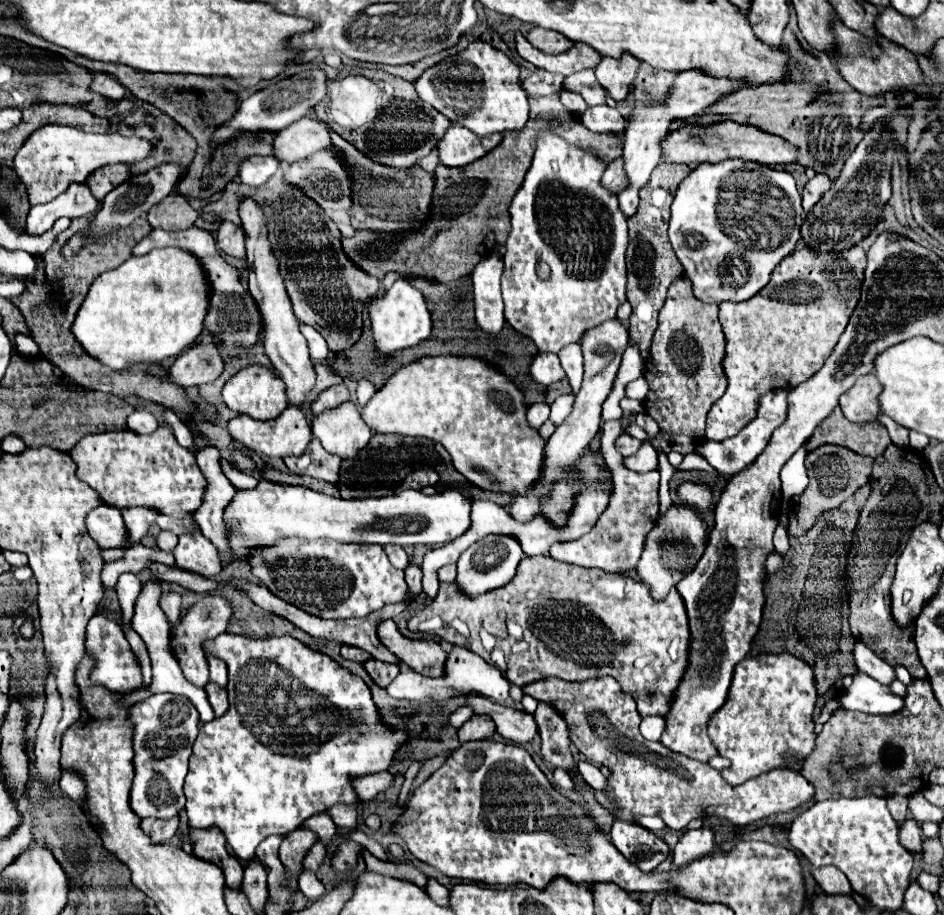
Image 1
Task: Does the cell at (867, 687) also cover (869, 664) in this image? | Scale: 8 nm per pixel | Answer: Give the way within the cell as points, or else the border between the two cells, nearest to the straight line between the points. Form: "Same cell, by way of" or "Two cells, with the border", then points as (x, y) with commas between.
Two cells, with the border (857, 671), (866, 674), (870, 678), (874, 678), (880, 684), (890, 685)

